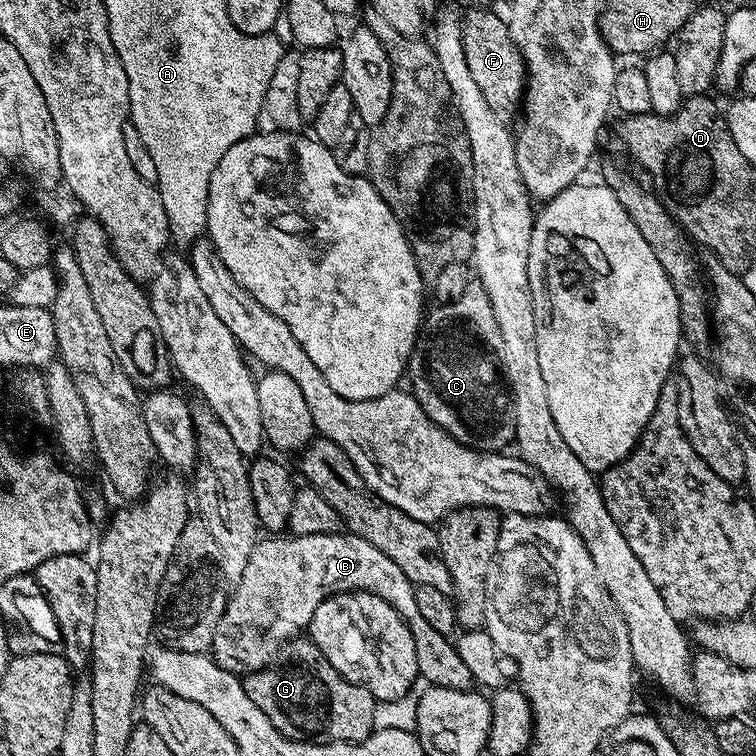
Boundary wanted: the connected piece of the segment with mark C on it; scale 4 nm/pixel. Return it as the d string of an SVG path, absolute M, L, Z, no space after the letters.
M450 302L427 313L416 349L408 359L410 391L426 415L458 443L477 452L498 452L516 439L514 402L506 400L512 394L506 394L508 379L500 378L504 366L498 366L504 360L494 356L501 348L492 346L478 326L466 314L456 312L456 308L458 302Z

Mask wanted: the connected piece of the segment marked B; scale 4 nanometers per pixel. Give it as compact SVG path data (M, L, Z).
M351 530L305 536L272 534L257 540L254 554L250 554L250 562L246 562L242 578L231 591L228 604L218 622L218 630L214 630L210 655L218 666L241 678L276 663L285 644L297 639L307 629L314 610L318 610L318 606L322 606L324 599L330 596L345 592L369 592L382 598L382 602L394 606L396 613L409 626L415 625L418 620L416 589L410 578L406 578L401 568L389 556L382 554L378 546L366 542L366 538L356 535Z

